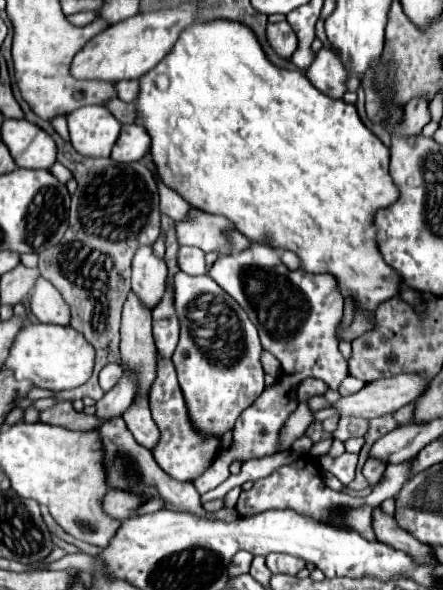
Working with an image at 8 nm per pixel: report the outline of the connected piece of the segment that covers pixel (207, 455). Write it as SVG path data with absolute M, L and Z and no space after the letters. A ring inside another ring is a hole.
M157 361L157 363L159 363L157 377L149 389L149 405L151 405L153 421L157 423L161 437L151 451L153 451L157 465L169 477L173 477L177 481L195 481L215 461L221 439L217 435L213 437L213 435L207 435L207 433L201 433L195 429L195 425L191 423L191 417L189 417L189 409L185 405L185 397L177 383L173 363L171 361Z

